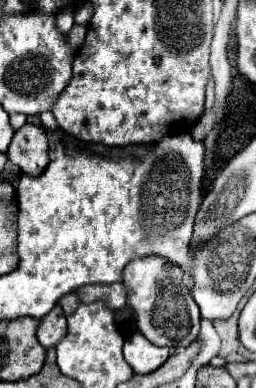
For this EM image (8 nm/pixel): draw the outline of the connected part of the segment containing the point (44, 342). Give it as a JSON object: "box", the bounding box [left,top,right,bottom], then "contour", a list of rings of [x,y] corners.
{"box":[38,305,66,349],"contour":[[[56,305],[46,317],[42,317],[38,327],[38,341],[44,349],[56,347],[66,335],[66,315],[60,305]]]}

